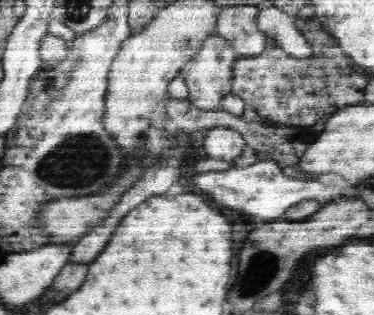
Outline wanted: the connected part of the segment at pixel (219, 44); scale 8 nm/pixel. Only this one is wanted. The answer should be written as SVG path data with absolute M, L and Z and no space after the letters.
M216 34L208 36L203 48L179 72L188 87L187 99L200 110L219 110L222 98L231 94L233 66L238 58L232 42Z

